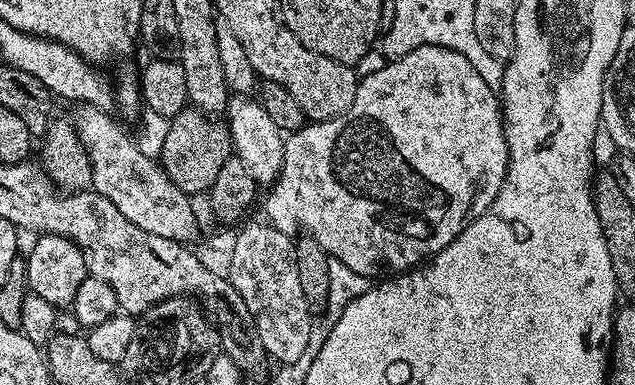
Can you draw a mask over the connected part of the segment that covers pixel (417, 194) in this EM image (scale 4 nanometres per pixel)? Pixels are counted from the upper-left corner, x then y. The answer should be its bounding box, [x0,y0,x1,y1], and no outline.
[266,45,507,279]

